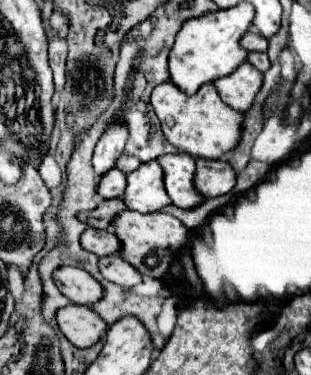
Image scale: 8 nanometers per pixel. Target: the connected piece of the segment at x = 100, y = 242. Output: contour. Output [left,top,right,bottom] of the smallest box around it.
[82,227,120,257]

